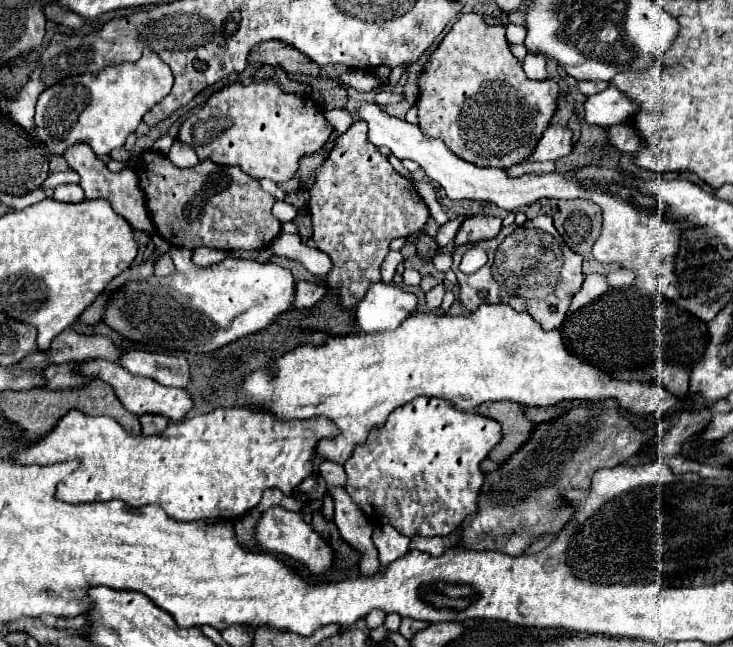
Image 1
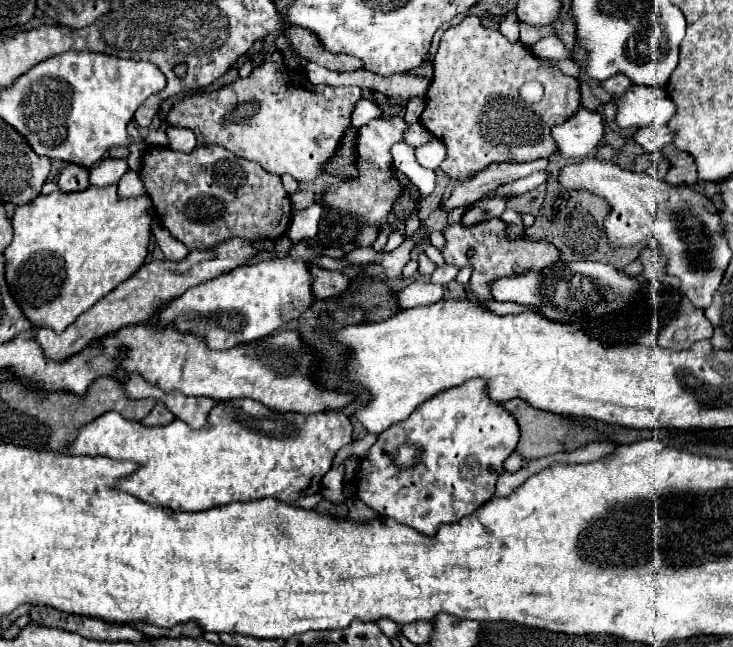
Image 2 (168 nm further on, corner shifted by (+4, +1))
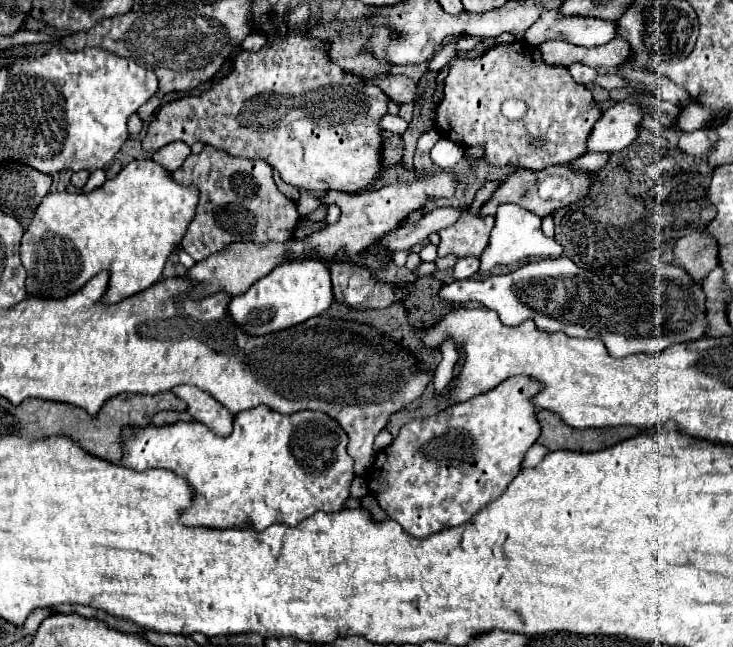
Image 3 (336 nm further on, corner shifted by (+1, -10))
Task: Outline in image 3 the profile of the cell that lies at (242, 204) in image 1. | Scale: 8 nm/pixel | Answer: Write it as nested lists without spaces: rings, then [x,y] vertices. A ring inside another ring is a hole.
[[[205,146],[201,154],[189,154],[183,166],[171,172],[171,180],[199,190],[197,214],[181,240],[183,250],[195,262],[223,250],[229,242],[287,242],[293,236],[299,220],[297,204],[279,192],[273,180],[273,168],[263,160],[233,158],[223,150]]]

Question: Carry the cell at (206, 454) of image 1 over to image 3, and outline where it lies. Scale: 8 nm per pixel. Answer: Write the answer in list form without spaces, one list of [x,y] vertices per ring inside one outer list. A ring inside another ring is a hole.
[[[257,406],[235,414],[233,432],[225,438],[211,434],[211,430],[199,422],[177,422],[169,426],[133,428],[121,430],[121,466],[133,470],[167,468],[181,478],[187,478],[193,488],[193,504],[181,514],[185,526],[227,528],[251,522],[255,530],[265,530],[271,524],[295,526],[299,520],[313,512],[337,512],[349,498],[349,484],[353,480],[353,460],[347,454],[347,434],[343,428],[323,412],[295,412],[283,416],[267,406]]]

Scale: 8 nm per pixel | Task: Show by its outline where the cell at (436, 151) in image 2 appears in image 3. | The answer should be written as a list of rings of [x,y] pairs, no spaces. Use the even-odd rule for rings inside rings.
[[[439,140],[431,148],[433,164],[437,164],[445,172],[451,172],[463,160],[463,156],[465,156],[463,148],[459,148],[459,144],[455,144],[453,140]]]

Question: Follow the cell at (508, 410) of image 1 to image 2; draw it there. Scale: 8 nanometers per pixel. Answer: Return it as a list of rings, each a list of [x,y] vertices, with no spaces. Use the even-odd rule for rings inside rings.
[[[512,399],[512,401],[506,401],[504,407],[518,419],[520,423],[520,441],[518,441],[518,447],[516,451],[522,453],[526,457],[526,461],[530,459],[538,459],[538,457],[544,457],[544,455],[552,455],[552,453],[558,453],[558,451],[574,451],[582,445],[586,445],[592,435],[588,429],[584,429],[582,425],[578,425],[574,419],[570,417],[562,417],[562,415],[554,415],[554,413],[544,413],[532,405],[528,405],[528,401],[520,401],[520,399]],[[564,419],[564,423],[562,423]],[[532,421],[532,425],[530,425]],[[564,425],[564,427],[562,427]],[[590,435],[590,437],[588,437]],[[532,439],[532,441],[530,441]]]

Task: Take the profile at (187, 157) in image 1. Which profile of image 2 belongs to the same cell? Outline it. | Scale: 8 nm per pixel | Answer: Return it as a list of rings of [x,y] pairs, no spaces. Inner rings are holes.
[[[168,127],[168,139],[170,139],[170,149],[174,149],[174,151],[190,153],[196,147],[196,137],[188,129],[176,129],[176,127],[172,129],[172,127]]]

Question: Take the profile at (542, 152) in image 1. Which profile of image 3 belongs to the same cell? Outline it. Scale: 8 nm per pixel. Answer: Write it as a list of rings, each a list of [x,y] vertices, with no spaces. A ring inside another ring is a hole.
[[[619,102],[611,106],[595,122],[585,144],[587,152],[615,154],[619,150],[625,150],[637,138],[641,118],[643,110],[637,104]]]

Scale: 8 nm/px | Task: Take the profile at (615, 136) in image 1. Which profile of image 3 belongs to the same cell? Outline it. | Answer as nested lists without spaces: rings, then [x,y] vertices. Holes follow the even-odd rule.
[[[707,130],[685,132],[679,138],[679,150],[683,150],[689,156],[703,156],[703,154],[707,154],[711,140],[715,140],[715,136],[711,136],[711,132],[707,132]]]

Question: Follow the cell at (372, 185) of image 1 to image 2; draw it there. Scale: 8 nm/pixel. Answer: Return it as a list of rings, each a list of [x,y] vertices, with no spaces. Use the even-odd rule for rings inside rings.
[[[392,117],[392,119],[374,119],[360,127],[358,131],[358,143],[356,143],[356,155],[358,155],[358,169],[360,177],[350,179],[348,183],[340,183],[326,191],[324,195],[324,205],[332,207],[328,213],[328,223],[330,221],[340,221],[342,213],[350,213],[362,221],[356,245],[358,247],[370,247],[380,231],[380,223],[386,221],[388,213],[392,211],[392,203],[398,199],[402,193],[402,185],[392,177],[390,167],[392,167],[392,155],[390,147],[398,143],[404,137],[404,129],[408,129],[408,123],[402,117]]]

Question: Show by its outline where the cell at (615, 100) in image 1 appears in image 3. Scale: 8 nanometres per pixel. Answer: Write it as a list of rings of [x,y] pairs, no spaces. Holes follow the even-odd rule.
[[[699,104],[683,106],[675,118],[677,130],[681,130],[681,132],[691,132],[691,130],[703,128],[705,122],[707,122],[707,112],[703,112],[703,108],[699,108]]]

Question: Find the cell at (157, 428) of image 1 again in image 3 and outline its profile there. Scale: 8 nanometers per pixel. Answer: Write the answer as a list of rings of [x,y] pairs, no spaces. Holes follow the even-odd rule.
[[[159,412],[153,416],[151,424],[155,426],[165,426],[165,424],[175,424],[175,422],[187,422],[189,414],[187,412]]]

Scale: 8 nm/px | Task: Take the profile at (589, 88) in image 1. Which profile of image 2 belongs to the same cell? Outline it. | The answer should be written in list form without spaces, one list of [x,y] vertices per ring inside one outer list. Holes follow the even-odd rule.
[[[616,75],[616,77],[612,77],[612,79],[602,83],[602,87],[612,95],[620,95],[620,93],[624,93],[624,89],[630,89],[632,85],[634,83],[628,81],[628,77],[622,77],[622,75]]]

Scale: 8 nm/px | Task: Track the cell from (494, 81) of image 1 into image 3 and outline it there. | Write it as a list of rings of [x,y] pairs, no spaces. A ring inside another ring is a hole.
[[[519,40],[511,44],[497,44],[483,52],[477,58],[455,56],[449,60],[449,74],[445,78],[443,98],[435,108],[435,130],[463,148],[481,148],[483,160],[491,166],[499,168],[527,168],[527,170],[543,170],[557,164],[569,164],[577,156],[585,154],[587,132],[591,132],[595,120],[599,120],[601,112],[591,96],[591,90],[585,84],[573,80],[565,66],[545,64],[541,52]],[[517,98],[527,102],[529,110],[521,120],[509,120],[501,114],[501,106],[505,100]]]

